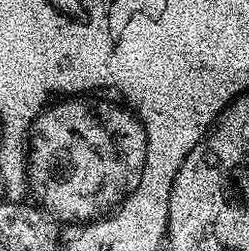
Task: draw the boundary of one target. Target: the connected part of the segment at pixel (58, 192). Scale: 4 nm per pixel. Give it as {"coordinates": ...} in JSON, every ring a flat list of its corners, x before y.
{"coordinates":[[73,95,50,104,34,119,27,137,28,188,41,200,41,208,61,223,88,223,106,216,125,200,128,193,139,187,139,175,143,175,147,139,136,113,121,103,112,105,109,101,89,100,93,99]]}

